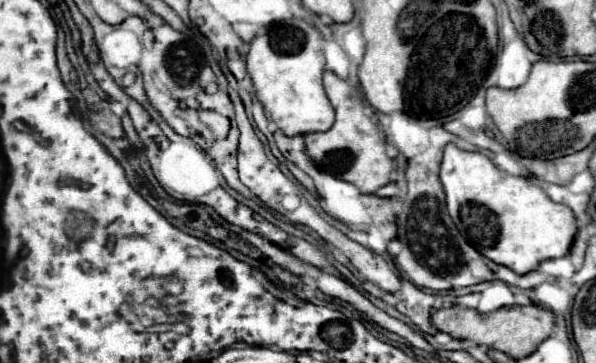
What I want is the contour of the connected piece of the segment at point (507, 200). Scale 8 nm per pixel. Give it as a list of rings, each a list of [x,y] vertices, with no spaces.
[[[455,144],[445,146],[441,182],[447,194],[447,210],[467,242],[517,274],[533,272],[543,260],[561,258],[569,252],[577,226],[567,206],[551,202],[547,194],[527,178],[499,170],[485,154],[465,152]]]

